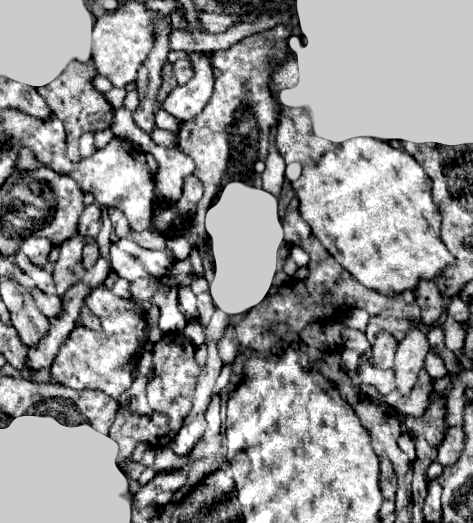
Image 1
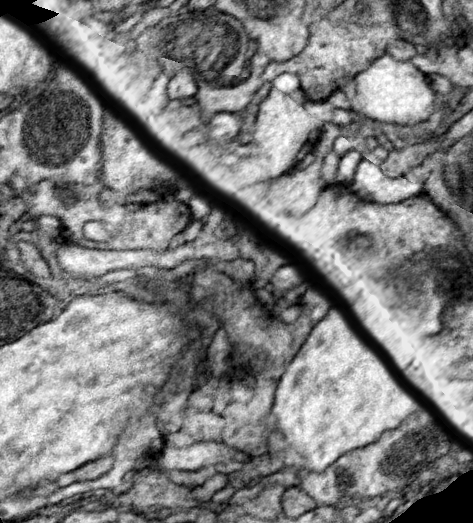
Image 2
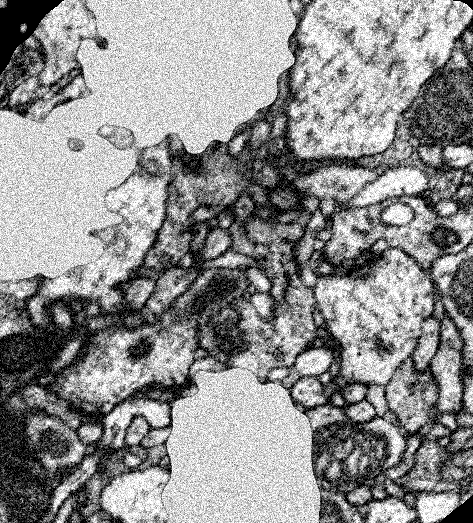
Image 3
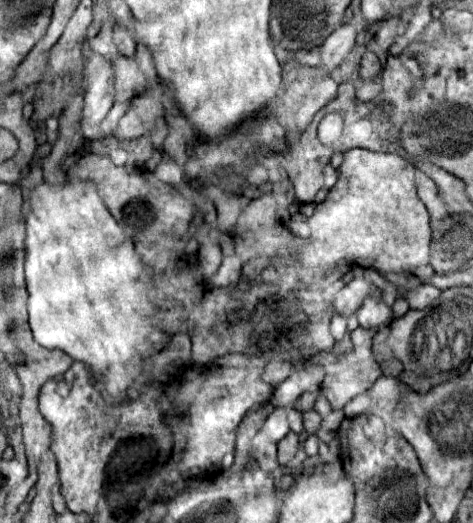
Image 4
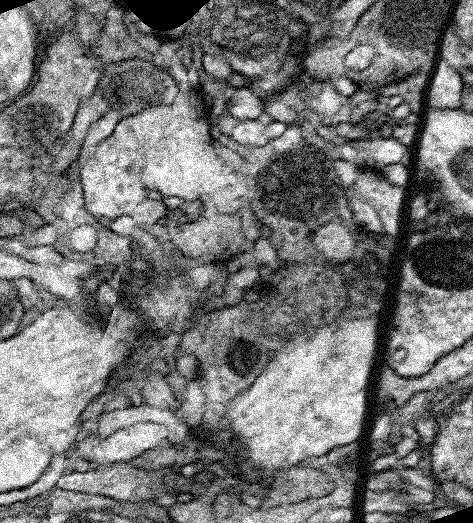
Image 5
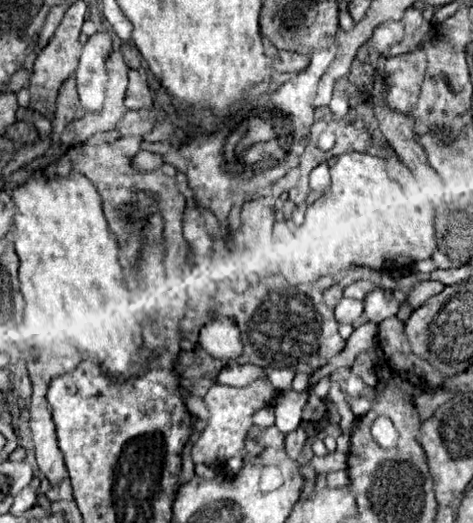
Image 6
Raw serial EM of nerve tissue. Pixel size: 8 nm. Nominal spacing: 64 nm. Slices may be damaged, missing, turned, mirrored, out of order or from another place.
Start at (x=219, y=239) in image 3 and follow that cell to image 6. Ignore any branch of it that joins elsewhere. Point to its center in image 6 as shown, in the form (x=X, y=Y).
(x=195, y=228)

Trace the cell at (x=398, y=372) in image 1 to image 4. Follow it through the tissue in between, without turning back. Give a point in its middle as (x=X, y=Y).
(x=100, y=93)

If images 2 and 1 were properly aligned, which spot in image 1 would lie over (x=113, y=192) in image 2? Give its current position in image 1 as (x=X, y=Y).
(x=130, y=389)

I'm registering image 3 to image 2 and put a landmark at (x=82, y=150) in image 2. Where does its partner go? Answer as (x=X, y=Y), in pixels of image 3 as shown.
(x=449, y=281)

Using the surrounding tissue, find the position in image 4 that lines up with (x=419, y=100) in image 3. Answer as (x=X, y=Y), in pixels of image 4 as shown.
(x=276, y=21)

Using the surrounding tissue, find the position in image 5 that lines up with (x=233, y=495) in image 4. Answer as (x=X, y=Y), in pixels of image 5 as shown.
(x=443, y=160)

